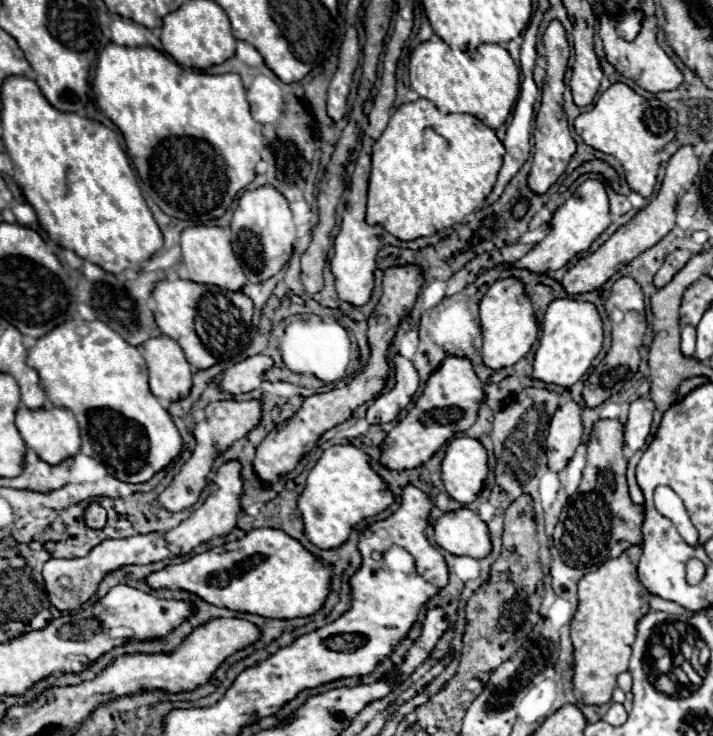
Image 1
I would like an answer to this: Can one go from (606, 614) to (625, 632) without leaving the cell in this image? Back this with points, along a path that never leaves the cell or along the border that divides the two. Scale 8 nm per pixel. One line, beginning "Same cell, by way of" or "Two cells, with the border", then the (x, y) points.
Same cell, by way of (616, 624)

